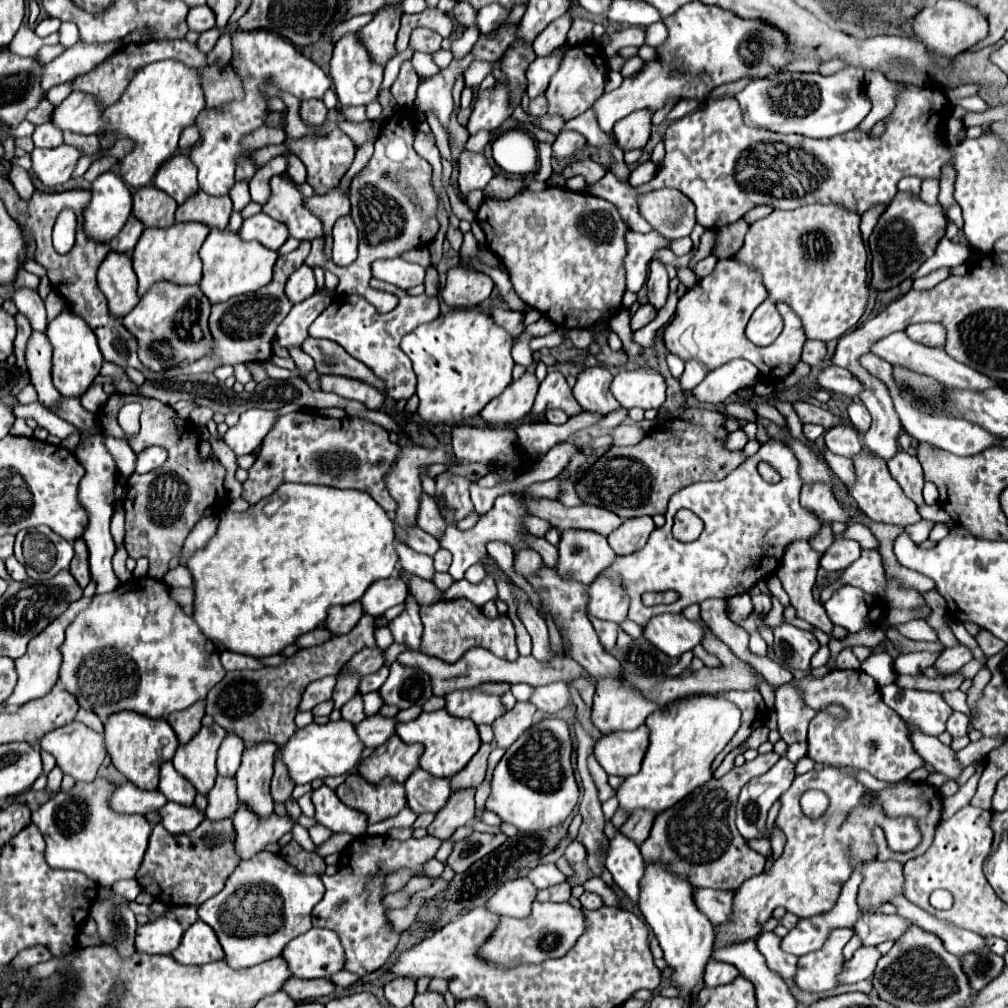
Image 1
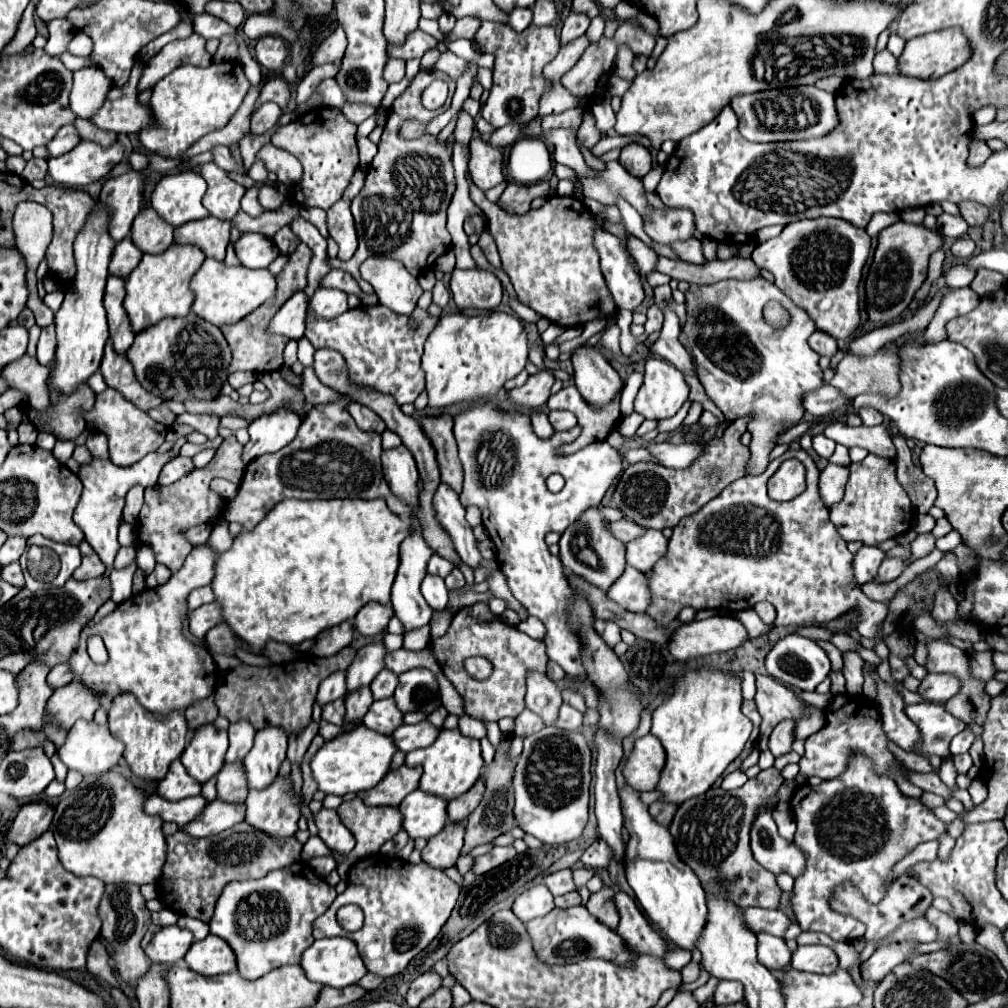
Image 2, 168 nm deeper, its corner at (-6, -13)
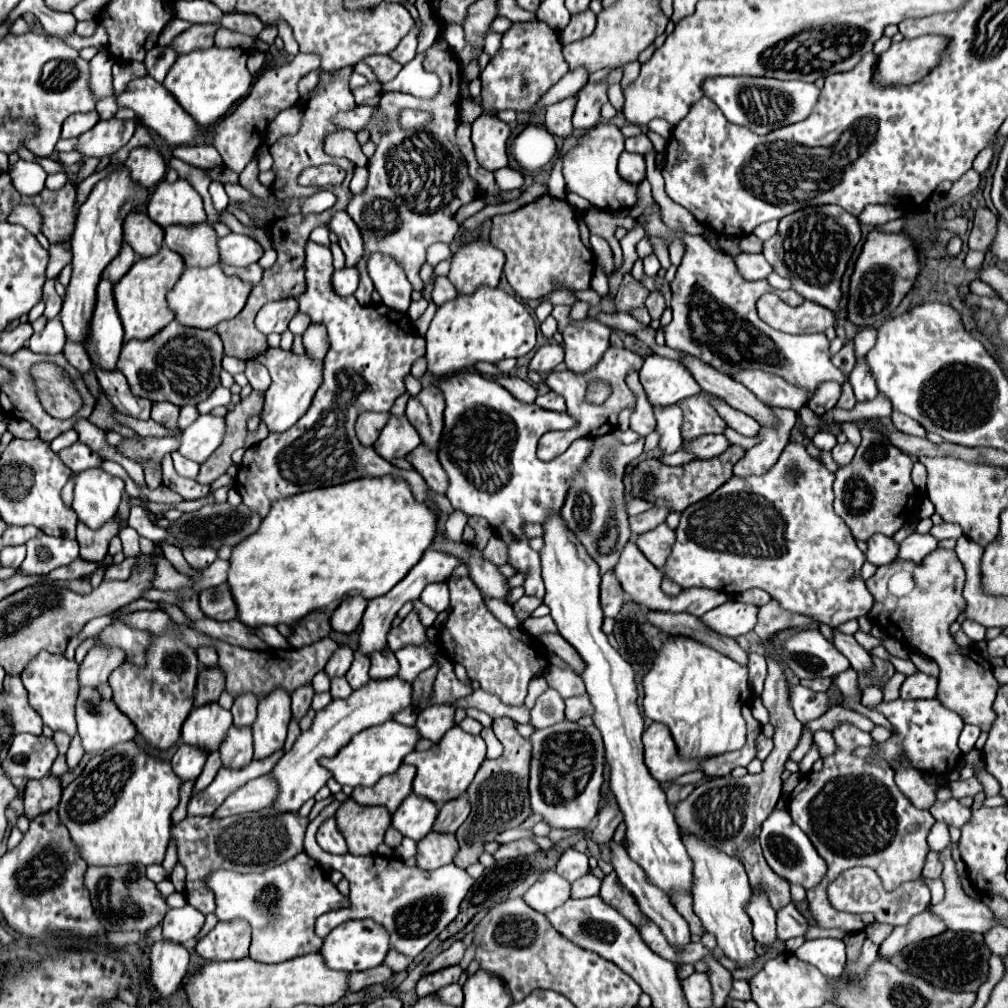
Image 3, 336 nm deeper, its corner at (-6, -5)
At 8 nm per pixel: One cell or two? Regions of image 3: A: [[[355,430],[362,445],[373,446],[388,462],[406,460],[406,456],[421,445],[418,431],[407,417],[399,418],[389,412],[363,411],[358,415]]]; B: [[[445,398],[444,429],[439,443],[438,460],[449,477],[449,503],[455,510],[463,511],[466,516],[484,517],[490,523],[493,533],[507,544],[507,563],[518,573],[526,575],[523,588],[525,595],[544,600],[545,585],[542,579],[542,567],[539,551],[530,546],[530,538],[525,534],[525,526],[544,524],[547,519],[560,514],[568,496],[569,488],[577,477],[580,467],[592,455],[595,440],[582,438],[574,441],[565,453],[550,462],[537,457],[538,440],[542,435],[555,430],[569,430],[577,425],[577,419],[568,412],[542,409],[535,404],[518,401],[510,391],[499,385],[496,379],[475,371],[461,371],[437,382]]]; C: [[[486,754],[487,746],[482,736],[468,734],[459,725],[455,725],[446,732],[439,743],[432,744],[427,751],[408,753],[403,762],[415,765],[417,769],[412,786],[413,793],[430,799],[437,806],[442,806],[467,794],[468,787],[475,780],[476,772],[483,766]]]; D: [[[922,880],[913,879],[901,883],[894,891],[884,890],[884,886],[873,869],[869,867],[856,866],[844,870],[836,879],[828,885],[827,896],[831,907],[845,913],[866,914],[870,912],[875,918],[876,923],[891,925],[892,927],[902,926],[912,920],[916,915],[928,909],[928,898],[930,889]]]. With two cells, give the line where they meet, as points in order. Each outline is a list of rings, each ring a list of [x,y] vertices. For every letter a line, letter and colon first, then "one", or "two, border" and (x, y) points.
A: two, border (392, 415), (381, 429), (373, 446)
B: one
C: one
D: one

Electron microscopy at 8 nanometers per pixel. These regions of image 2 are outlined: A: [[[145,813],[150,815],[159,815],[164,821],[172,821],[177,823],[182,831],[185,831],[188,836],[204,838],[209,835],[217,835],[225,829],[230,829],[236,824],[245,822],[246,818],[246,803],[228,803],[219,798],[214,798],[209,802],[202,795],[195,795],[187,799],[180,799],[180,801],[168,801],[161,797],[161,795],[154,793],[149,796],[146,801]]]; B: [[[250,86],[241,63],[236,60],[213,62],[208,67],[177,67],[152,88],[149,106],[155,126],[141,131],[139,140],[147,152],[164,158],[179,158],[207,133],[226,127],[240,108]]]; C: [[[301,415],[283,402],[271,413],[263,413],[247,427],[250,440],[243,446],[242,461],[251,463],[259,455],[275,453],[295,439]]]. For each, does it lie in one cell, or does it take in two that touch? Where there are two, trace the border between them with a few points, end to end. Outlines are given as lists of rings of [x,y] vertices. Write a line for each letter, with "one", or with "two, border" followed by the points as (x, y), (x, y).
A: two, border (209, 802), (199, 814), (186, 825), (180, 827)
B: one
C: one

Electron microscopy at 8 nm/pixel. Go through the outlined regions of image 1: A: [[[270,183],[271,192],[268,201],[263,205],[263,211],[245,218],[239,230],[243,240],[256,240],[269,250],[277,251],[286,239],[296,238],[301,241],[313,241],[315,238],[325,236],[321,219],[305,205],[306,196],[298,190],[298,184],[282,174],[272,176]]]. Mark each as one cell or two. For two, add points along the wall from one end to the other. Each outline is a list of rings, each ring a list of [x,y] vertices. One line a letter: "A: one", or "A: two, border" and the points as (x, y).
A: two, border (262, 211), (281, 221), (287, 227), (289, 236)

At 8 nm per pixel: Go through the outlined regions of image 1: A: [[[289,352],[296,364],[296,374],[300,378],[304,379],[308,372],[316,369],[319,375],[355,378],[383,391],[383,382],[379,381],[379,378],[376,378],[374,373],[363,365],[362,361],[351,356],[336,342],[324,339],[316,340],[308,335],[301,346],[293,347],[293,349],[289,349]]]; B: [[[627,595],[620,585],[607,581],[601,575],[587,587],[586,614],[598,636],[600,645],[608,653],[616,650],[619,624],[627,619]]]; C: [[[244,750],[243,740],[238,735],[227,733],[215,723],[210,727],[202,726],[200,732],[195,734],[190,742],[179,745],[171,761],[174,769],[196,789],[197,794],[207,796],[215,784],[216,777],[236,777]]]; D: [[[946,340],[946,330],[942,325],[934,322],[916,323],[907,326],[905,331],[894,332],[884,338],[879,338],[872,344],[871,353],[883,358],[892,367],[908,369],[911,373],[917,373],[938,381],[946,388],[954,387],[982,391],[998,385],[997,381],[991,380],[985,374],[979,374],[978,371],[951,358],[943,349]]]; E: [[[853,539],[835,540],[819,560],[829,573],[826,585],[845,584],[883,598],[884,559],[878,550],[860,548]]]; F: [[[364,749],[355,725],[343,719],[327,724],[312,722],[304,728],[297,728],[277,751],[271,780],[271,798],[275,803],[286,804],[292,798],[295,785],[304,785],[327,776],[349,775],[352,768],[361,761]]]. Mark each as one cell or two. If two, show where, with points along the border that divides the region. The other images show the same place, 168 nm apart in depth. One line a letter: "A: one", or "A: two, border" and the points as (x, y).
A: two, border (301, 346), (300, 348), (314, 362), (315, 368)
B: two, border (590, 618), (592, 616), (597, 617), (618, 625)
C: two, border (227, 733), (217, 749), (216, 772), (219, 776)
D: two, border (904, 332), (915, 341), (942, 349)
E: two, border (863, 549), (855, 560), (843, 569), (830, 575)
F: two, border (276, 760), (278, 759), (281, 762), (286, 770), (286, 775), (295, 784)

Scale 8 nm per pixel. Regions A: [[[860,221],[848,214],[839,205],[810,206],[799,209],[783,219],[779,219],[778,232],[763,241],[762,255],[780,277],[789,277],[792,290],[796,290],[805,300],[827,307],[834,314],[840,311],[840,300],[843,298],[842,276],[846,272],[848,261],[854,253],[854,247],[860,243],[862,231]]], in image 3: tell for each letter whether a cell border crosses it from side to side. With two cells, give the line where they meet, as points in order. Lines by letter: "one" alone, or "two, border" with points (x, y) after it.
A: one

